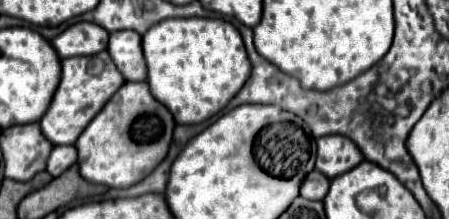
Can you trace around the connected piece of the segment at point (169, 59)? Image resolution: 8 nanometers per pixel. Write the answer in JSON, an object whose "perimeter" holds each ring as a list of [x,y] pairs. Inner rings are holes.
{"perimeter":[[[173,18],[151,26],[141,40],[151,94],[167,106],[177,124],[209,120],[241,90],[251,74],[239,30],[219,18]]]}

